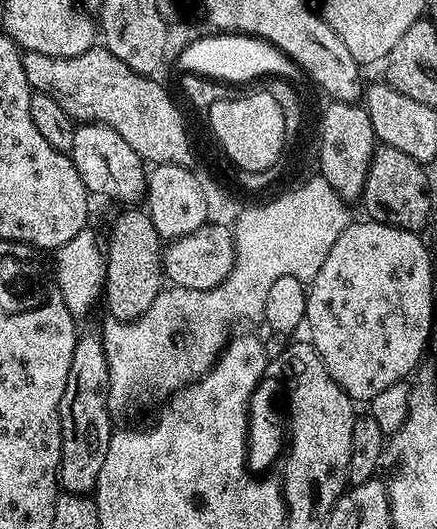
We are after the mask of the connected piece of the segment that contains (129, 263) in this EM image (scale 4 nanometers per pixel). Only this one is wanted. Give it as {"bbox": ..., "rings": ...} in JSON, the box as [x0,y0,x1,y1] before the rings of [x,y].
{"bbox":[104,208,164,322],"rings":[[[126,208],[114,222],[110,239],[104,242],[104,302],[110,309],[109,317],[116,322],[135,322],[148,308],[152,300],[164,289],[162,273],[163,239],[159,238],[150,215],[142,208]]]}

